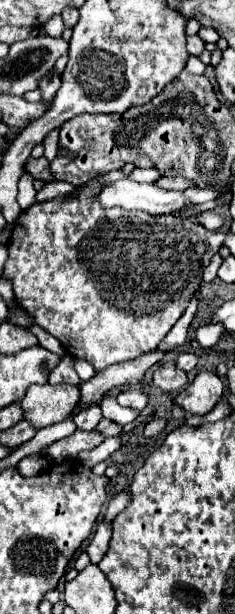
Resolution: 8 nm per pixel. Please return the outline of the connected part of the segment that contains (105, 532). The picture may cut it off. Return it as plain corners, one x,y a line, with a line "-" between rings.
101,522
91,544
87,546
87,554
91,558
93,564
99,564
101,558
105,556
107,548
109,548
109,540
111,540
111,524
109,522

